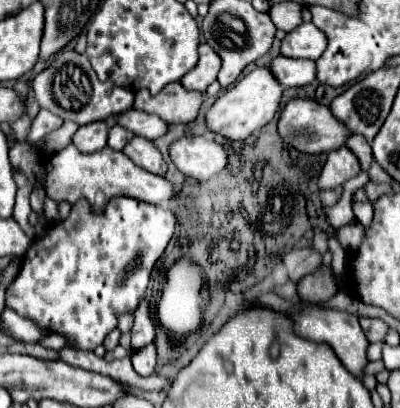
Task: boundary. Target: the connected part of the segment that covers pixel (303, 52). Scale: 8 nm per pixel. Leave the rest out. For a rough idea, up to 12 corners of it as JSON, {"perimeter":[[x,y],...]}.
{"perimeter":[[312,22],[282,40],[282,56],[318,60],[326,34]]}

